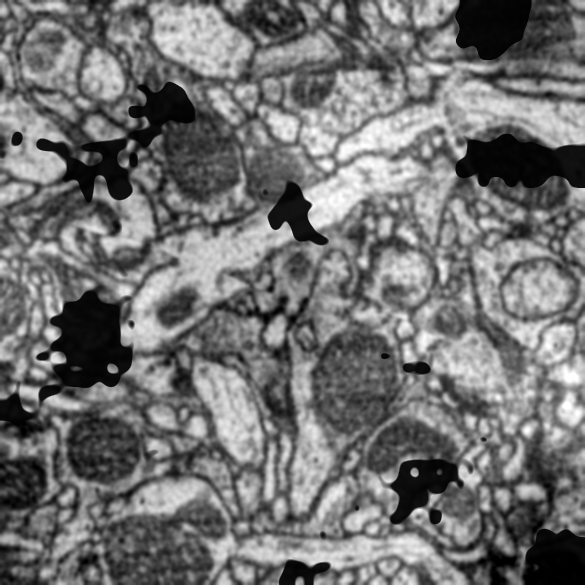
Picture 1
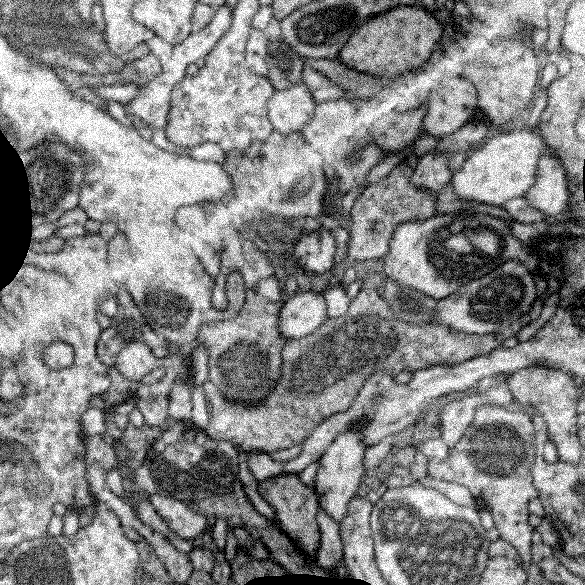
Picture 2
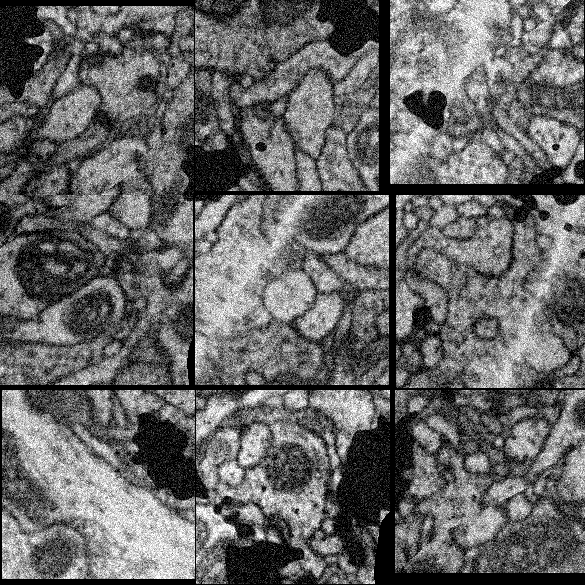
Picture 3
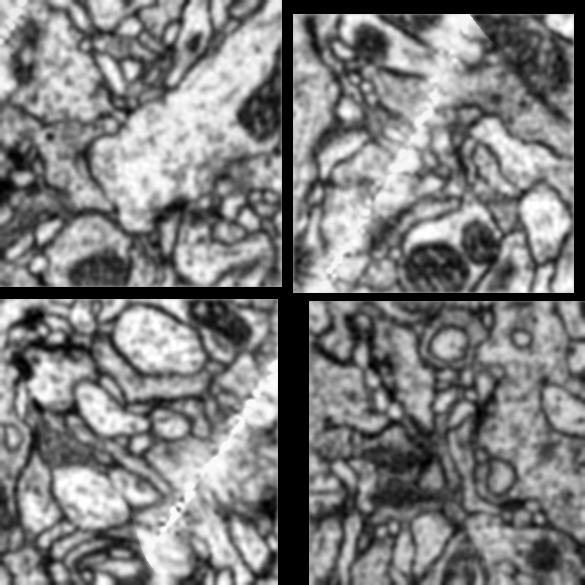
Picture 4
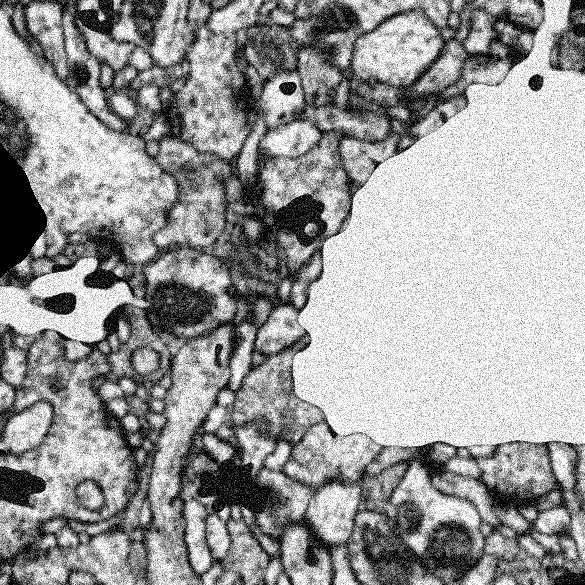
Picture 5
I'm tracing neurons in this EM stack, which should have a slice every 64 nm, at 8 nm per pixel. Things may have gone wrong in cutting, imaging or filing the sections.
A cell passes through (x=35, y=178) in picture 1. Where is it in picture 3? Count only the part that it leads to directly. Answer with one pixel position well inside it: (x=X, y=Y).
(x=109, y=179)

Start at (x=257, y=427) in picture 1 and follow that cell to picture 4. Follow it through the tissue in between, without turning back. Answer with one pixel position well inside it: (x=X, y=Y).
(x=546, y=218)

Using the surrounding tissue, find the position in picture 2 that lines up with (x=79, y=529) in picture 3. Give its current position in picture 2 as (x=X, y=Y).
(x=63, y=164)

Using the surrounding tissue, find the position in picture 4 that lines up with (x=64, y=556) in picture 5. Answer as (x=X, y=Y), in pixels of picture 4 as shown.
(x=529, y=541)

